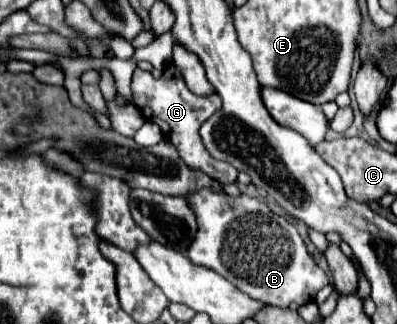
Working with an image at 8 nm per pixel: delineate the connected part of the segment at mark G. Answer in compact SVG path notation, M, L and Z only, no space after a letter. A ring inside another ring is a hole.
M171 64L161 78L153 78L151 72L143 72L143 70L135 70L133 74L133 104L141 110L143 118L157 124L163 132L163 136L175 144L175 148L179 150L179 156L185 160L187 166L191 168L199 168L203 170L205 174L209 174L211 178L217 178L219 182L225 182L225 184L233 184L237 180L237 170L231 166L231 164L225 164L221 160L213 160L213 156L209 156L209 152L205 150L203 146L203 140L199 136L199 128L201 124L213 114L213 112L219 112L221 110L221 98L219 94L213 94L213 96L195 96L193 92L187 90L179 70Z

